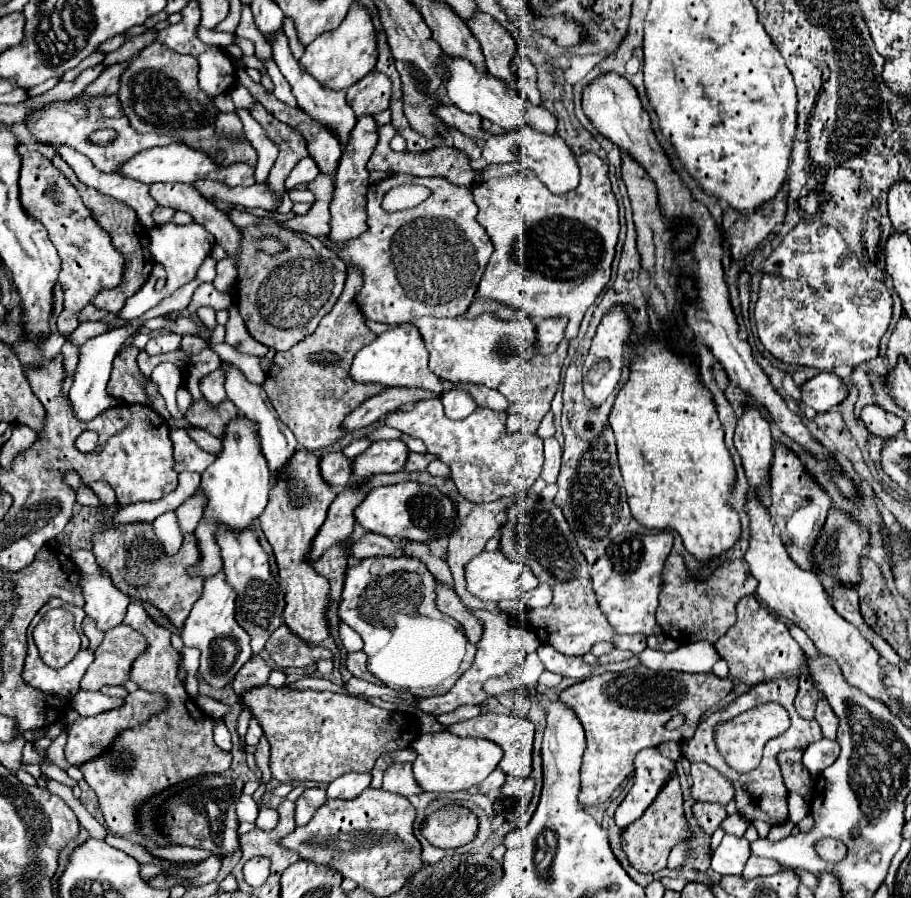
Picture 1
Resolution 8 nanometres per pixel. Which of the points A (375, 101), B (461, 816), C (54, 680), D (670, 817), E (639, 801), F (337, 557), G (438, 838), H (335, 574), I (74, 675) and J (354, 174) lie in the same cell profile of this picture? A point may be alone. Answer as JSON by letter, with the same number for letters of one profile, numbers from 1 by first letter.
{"A":1,"B":2,"C":3,"D":4,"E":5,"F":6,"G":2,"H":6,"I":3,"J":7}

